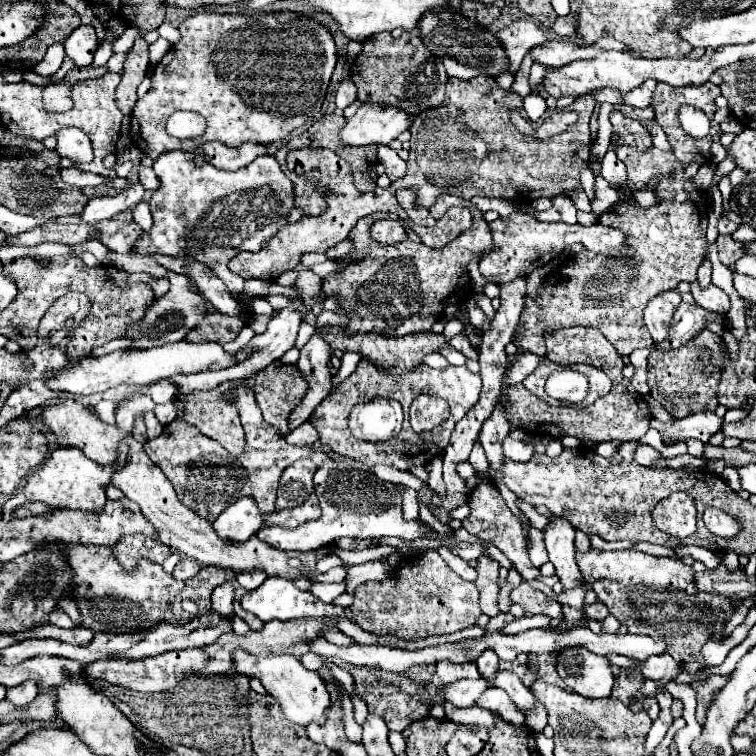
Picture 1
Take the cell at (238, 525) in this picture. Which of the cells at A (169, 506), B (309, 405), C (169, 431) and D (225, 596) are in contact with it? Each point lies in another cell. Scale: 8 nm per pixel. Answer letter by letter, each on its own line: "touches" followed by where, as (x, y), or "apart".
A: touches (230, 541)
B: apart
C: touches (235, 501)
D: apart

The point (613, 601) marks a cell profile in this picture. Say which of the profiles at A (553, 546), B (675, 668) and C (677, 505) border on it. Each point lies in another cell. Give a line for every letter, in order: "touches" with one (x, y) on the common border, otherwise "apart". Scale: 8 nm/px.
A: touches (578, 568)
B: touches (674, 658)
C: apart

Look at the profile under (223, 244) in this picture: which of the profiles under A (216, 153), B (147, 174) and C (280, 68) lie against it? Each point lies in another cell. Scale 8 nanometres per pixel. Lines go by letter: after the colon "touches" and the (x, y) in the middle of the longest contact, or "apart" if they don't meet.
A: touches (224, 168)
B: touches (158, 181)
C: touches (174, 149)

